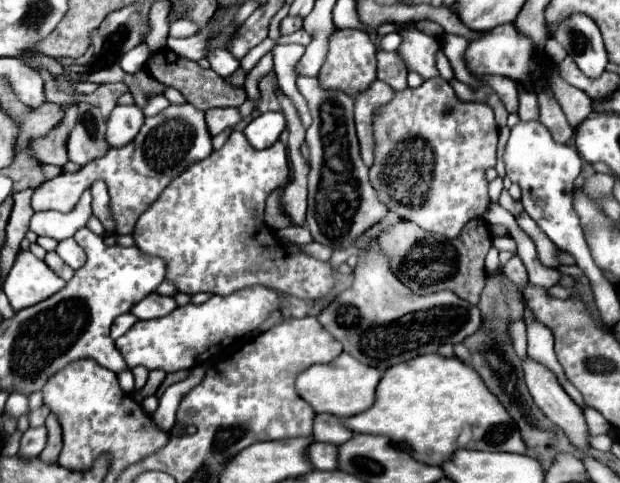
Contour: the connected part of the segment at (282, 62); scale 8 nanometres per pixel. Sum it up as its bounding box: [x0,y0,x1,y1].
[274,45,312,127]

